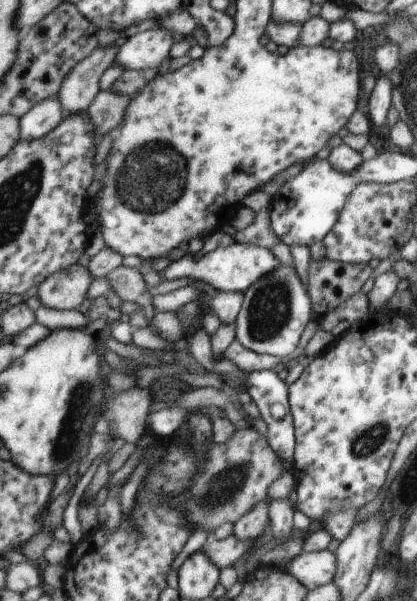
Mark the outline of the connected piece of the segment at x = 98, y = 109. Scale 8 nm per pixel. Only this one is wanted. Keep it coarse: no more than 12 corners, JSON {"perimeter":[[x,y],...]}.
{"perimeter":[[103,90],[89,108],[100,136],[126,118],[132,96]]}

